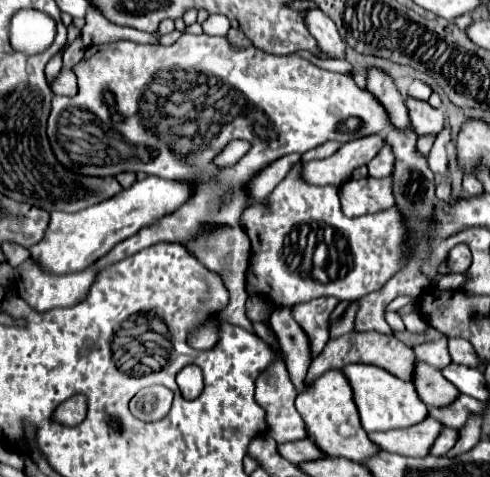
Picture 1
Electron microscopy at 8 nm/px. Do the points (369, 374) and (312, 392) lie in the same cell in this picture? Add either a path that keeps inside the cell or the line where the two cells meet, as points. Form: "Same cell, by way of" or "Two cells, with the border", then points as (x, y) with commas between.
Two cells, with the border (341, 370), (346, 375), (349, 385), (352, 387), (353, 401), (354, 404), (357, 406), (357, 411), (359, 412), (361, 425), (368, 434)

